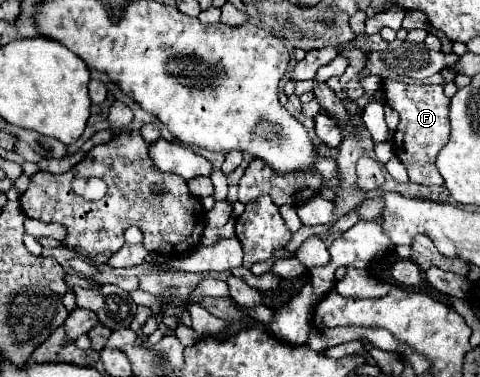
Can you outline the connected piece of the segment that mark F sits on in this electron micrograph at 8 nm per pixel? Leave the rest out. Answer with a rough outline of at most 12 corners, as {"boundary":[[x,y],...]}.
{"boundary":[[383,81],[399,115],[393,151],[409,181],[443,185],[449,141],[443,85]]}

